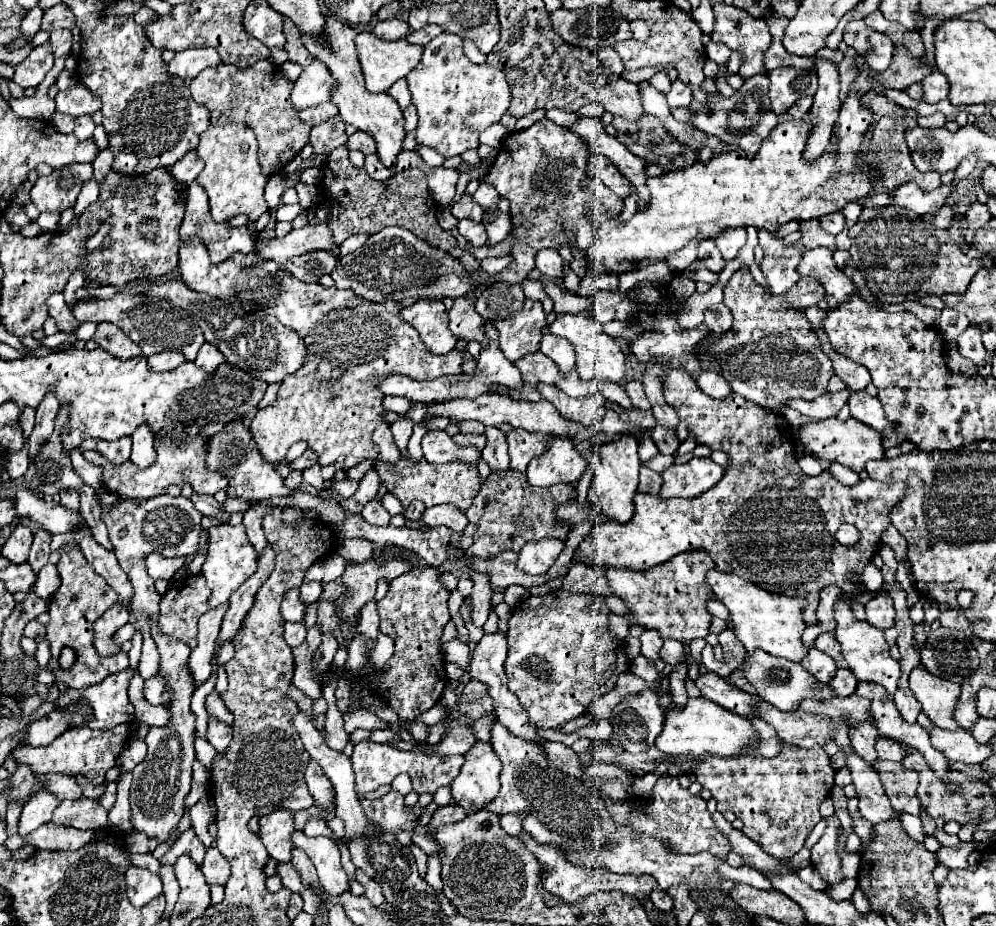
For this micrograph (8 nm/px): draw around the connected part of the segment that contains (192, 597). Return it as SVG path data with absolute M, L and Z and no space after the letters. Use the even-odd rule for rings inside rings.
M203 574L187 576L181 584L173 584L161 600L161 630L189 648L197 646L197 620L207 612L209 588Z

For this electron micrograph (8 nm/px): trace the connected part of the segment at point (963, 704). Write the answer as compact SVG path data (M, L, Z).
M963 684L961 686L961 696L957 700L957 706L953 710L953 718L959 722L959 726L963 726L965 730L971 730L975 726L975 722L979 720L979 714L975 710L975 692L977 688L973 684Z

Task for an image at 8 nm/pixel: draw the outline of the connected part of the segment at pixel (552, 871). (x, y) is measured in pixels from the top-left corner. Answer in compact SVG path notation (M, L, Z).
M521 832L519 838L527 844L527 848L535 854L535 858L539 858L539 862L545 866L545 872L543 872L543 884L545 884L545 890L549 890L551 894L557 894L561 896L565 902L575 902L575 900L581 900L583 896L589 896L593 892L599 892L599 890L621 890L625 894L631 894L635 896L637 900L647 900L651 890L657 886L657 882L651 878L651 876L615 876L611 872L605 872L605 870L593 870L593 868L581 868L581 866L573 866L565 854L561 854L561 850L557 848L551 848L551 846L537 846L537 842L533 842L529 838L529 834Z

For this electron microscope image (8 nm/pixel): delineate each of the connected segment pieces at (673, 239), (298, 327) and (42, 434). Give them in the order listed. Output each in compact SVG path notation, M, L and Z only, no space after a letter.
M899 44L895 46L893 62L885 72L875 74L863 54L855 58L855 66L859 68L859 74L849 86L849 94L843 100L841 114L833 130L837 142L831 142L817 162L803 158L805 142L813 126L817 126L817 120L787 118L771 130L771 136L763 142L755 160L749 160L743 150L731 150L719 156L715 154L709 162L695 162L659 178L649 178L649 208L637 212L627 224L621 224L617 218L597 224L597 242L591 248L589 258L613 274L641 270L647 264L665 258L665 254L681 250L697 236L715 238L721 230L741 226L777 232L779 226L791 220L821 218L831 212L841 212L849 202L867 198L879 176L865 174L863 170L857 174L857 156L863 152L861 140L875 122L873 112L861 104L861 98L867 92L881 94L867 80L877 78L883 88L907 90L911 84L921 82L929 72L933 72L933 66L929 66L927 58L913 58L907 48Z
M195 236L187 242L179 244L179 274L181 280L195 292L209 294L219 300L233 302L237 306L243 306L249 312L267 312L279 318L281 324L293 328L307 348L307 358L301 366L301 371L283 378L277 398L261 408L253 422L251 430L257 438L257 446L263 454L263 458L269 458L269 462L281 462L287 456L287 450L291 444L305 440L309 448L313 448L319 454L319 464L329 466L335 464L335 460L341 456L345 460L345 468L351 468L365 458L379 458L379 446L371 440L373 430L383 424L383 416L387 410L383 408L385 394L379 392L379 382L387 378L389 374L403 374L413 380L433 380L447 374L461 374L463 366L463 352L451 350L445 356L431 354L425 344L421 342L417 330L407 324L401 318L401 304L391 302L391 312L385 304L369 302L351 290L339 290L339 288L323 288L321 284L307 284L297 278L293 278L289 272L281 270L271 260L261 260L255 254L233 254L229 260L221 264L213 264L209 260L209 252L205 244Z
M49 394L49 398L45 398L45 402L41 402L41 406L37 408L37 416L35 416L35 428L29 434L29 462L33 460L35 454L39 454L41 444L53 434L53 422L59 410L59 402L57 398L53 398L53 394Z

